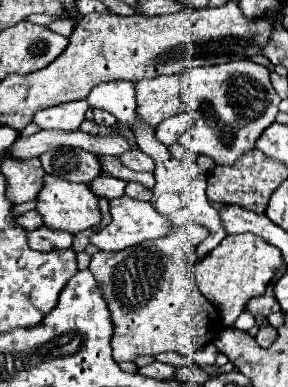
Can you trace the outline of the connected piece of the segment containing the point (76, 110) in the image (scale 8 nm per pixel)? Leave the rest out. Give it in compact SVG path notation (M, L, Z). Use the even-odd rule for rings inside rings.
M85 100L65 102L61 106L35 112L33 124L37 124L41 130L77 130L79 124L85 120L87 108L89 104Z

